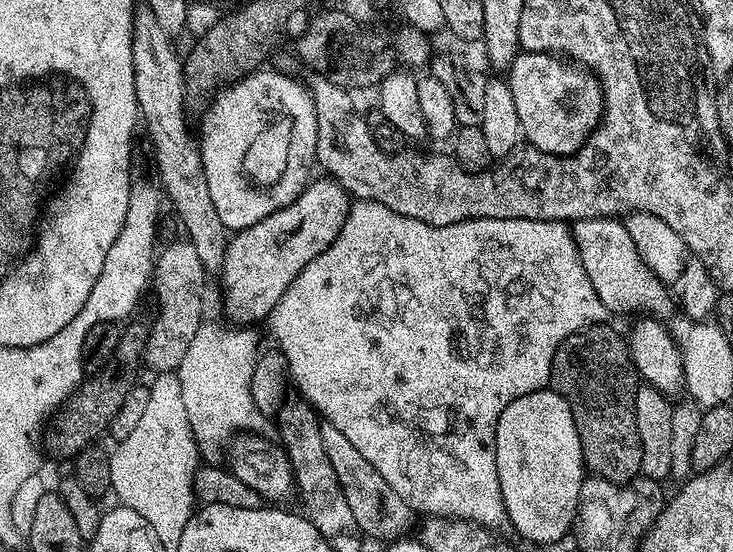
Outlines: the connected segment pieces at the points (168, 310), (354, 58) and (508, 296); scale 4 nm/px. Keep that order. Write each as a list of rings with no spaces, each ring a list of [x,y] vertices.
[[[180,238],[177,244],[172,244],[169,248],[159,249],[156,266],[152,269],[151,287],[156,288],[156,304],[160,309],[156,312],[156,321],[151,321],[148,329],[148,341],[146,350],[142,357],[143,363],[153,368],[153,373],[175,373],[178,368],[185,363],[190,349],[195,342],[195,330],[205,319],[204,314],[204,279],[206,273],[202,262],[198,262],[198,250],[186,238]]]
[[[332,6],[329,12],[320,12],[311,17],[306,29],[295,41],[296,52],[304,64],[312,67],[317,76],[330,78],[334,86],[349,90],[356,88],[375,89],[387,76],[397,71],[396,64],[405,64],[405,69],[416,70],[429,63],[434,56],[429,33],[401,26],[397,32],[383,36],[380,32],[371,32],[371,27],[358,23],[350,14]]]
[[[358,200],[349,207],[346,214],[346,222],[342,226],[338,238],[334,238],[332,245],[326,250],[322,250],[322,254],[318,254],[318,258],[314,258],[314,262],[310,262],[310,266],[306,266],[302,270],[302,274],[298,274],[298,278],[294,278],[294,282],[290,282],[286,294],[282,294],[278,306],[274,306],[271,316],[268,317],[266,327],[272,331],[271,339],[274,342],[308,342],[310,344],[310,352],[312,352],[312,356],[316,360],[314,366],[322,368],[322,376],[326,376],[320,382],[316,382],[312,386],[312,390],[314,390],[314,401],[318,398],[318,400],[328,400],[328,404],[332,404],[332,408],[328,408],[328,410],[332,410],[332,416],[327,423],[332,424],[334,430],[346,434],[346,442],[350,442],[350,446],[354,446],[354,450],[358,450],[358,454],[362,454],[362,458],[366,458],[366,462],[370,462],[370,466],[374,466],[374,470],[378,470],[378,474],[382,474],[382,478],[386,478],[388,485],[413,510],[417,513],[424,512],[423,514],[428,516],[447,516],[453,520],[467,522],[472,526],[479,526],[484,530],[500,530],[500,527],[505,527],[508,524],[508,515],[506,514],[506,506],[502,502],[502,486],[498,482],[498,462],[496,461],[496,427],[498,426],[498,418],[502,414],[502,410],[506,410],[506,406],[510,406],[510,402],[514,402],[514,398],[522,398],[522,394],[543,392],[549,387],[552,378],[554,354],[567,336],[583,328],[588,328],[592,324],[605,323],[605,320],[606,310],[602,306],[598,294],[594,294],[594,288],[590,286],[590,278],[586,278],[586,270],[582,266],[576,243],[572,241],[571,227],[567,223],[559,220],[486,218],[485,220],[467,220],[466,222],[458,222],[450,226],[430,226],[426,222],[418,222],[414,218],[406,218],[406,214],[394,214],[394,210],[390,210],[390,206],[382,206],[378,202],[370,202],[369,200]]]

